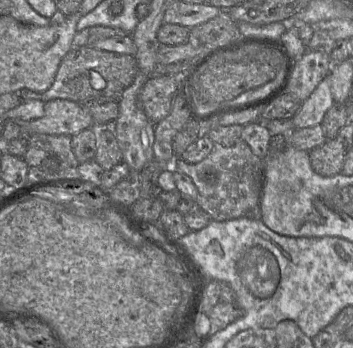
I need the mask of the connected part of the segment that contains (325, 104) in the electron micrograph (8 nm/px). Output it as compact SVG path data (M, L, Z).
M328 74L311 95L301 103L299 110L291 118L295 129L320 125L325 113L334 102Z

